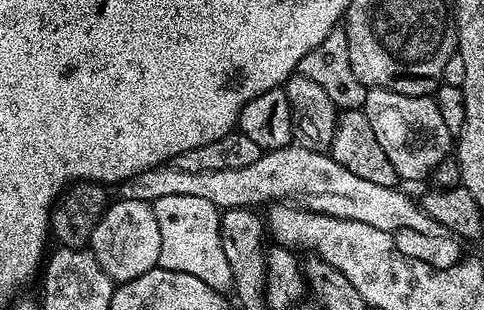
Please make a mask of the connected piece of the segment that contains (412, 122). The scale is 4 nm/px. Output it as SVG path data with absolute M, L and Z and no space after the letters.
M370 88L362 111L370 118L370 127L394 166L397 177L404 180L425 180L454 148L454 134L446 130L446 121L432 96L398 94L385 88Z

